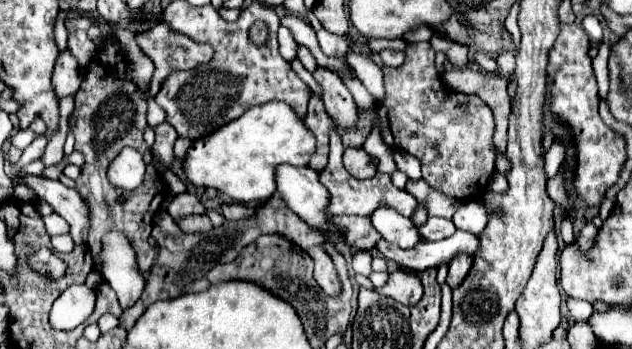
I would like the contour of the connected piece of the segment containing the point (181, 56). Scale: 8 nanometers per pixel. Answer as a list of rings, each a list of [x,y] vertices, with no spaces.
[[[168,23],[156,25],[156,29],[146,31],[136,37],[144,53],[148,53],[156,65],[150,95],[156,95],[164,79],[174,70],[192,70],[201,63],[208,63],[214,55],[210,45],[196,43],[182,33],[168,33]]]

